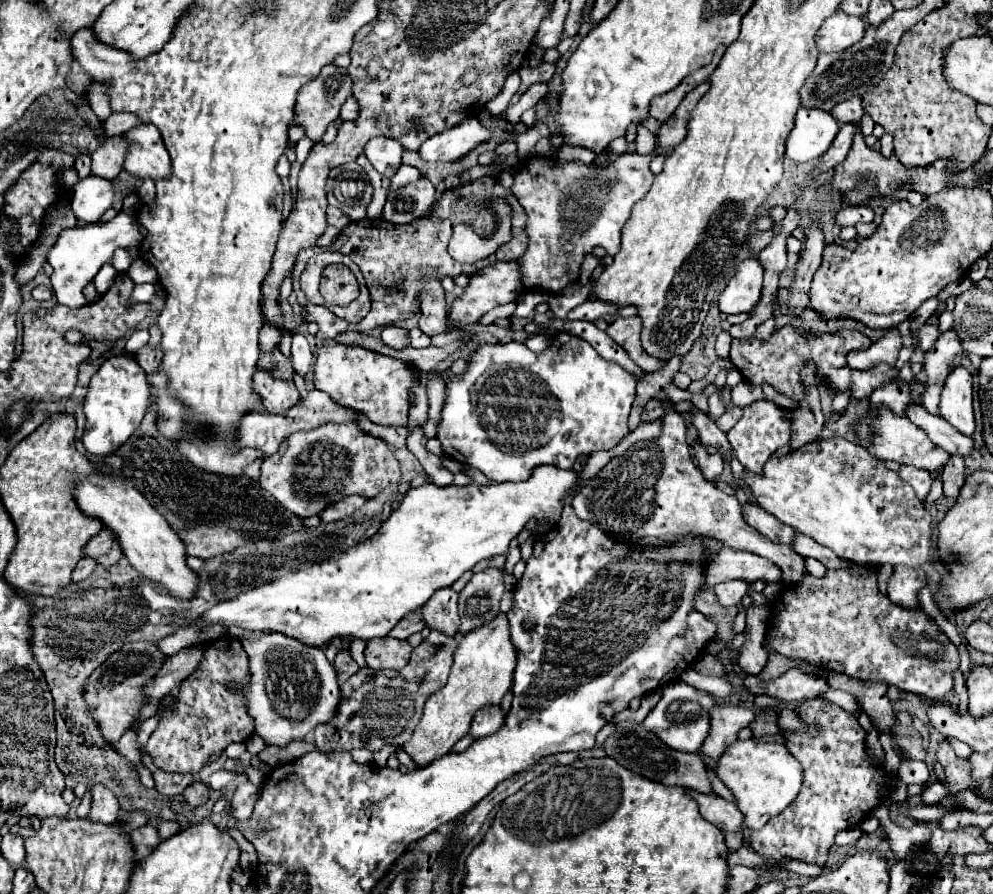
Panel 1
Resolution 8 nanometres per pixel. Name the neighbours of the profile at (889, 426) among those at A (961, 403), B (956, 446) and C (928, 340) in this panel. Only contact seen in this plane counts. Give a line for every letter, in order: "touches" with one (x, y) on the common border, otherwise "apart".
A: apart
B: touches (927, 435)
C: apart

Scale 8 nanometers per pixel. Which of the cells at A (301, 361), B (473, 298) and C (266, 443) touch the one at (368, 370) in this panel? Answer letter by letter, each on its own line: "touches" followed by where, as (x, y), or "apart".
A: touches (312, 364)
B: apart
C: touches (330, 395)

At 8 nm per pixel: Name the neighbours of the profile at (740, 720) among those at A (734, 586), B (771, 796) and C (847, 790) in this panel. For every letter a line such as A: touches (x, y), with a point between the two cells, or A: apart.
A: apart
B: touches (724, 750)
C: touches (753, 719)

